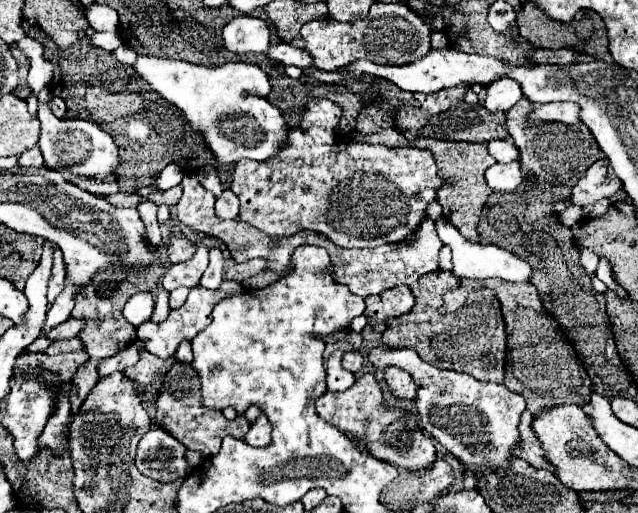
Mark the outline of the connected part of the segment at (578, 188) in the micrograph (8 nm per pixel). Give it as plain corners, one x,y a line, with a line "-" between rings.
598,159
572,187
570,201
584,207
596,203
598,199
612,197
618,191
622,191
622,181
612,173
612,167
606,159

